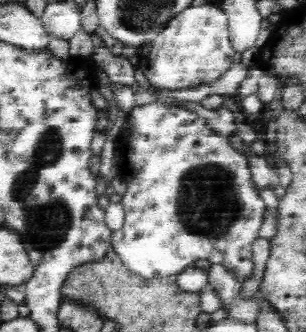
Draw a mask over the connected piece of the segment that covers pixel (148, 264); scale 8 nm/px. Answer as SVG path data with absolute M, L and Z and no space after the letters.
M157 100L141 106L135 105L130 111L127 111L127 118L128 126L118 139L118 153L121 156L119 175L124 178L127 186L121 197L126 219L123 228L112 233L110 244L119 258L123 260L129 272L145 279L170 277L171 275L181 274L188 266L199 259L207 259L209 263L219 264L229 274L233 274L237 278L237 282L248 283L252 279L255 265L252 258L252 244L259 238L259 229L265 221L265 213L268 210L265 201L259 195L260 189L257 189L257 186L253 184L248 155L237 150L228 138L217 135L200 115L185 108L171 105L171 103L163 103Z

